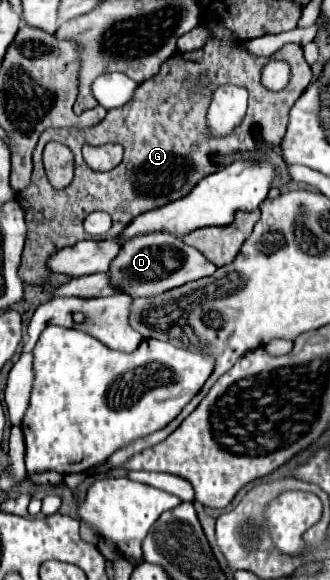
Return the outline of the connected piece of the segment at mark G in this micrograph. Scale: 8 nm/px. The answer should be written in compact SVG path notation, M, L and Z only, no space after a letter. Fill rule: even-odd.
M216 19L208 23L208 31L210 31L210 39L206 41L204 47L188 53L172 55L168 61L162 63L160 73L156 77L140 83L128 107L108 111L106 117L96 127L86 129L82 133L78 129L48 129L40 135L40 141L34 149L32 183L30 187L26 187L26 191L18 193L20 195L18 201L24 207L24 213L28 215L28 235L26 235L22 267L20 267L20 277L26 283L46 285L50 281L52 271L48 269L48 259L52 257L52 253L64 247L72 247L74 243L84 239L114 239L132 223L132 219L136 219L136 215L164 207L166 203L186 197L200 179L218 171L218 163L214 159L216 155L254 149L252 127L260 127L264 139L272 145L282 141L288 127L292 105L304 93L304 87L312 83L312 69L304 61L302 47L296 43L288 43L270 57L270 59L286 61L292 69L288 87L284 91L272 93L264 89L260 83L260 69L264 67L268 57L256 57L248 53L242 47L244 41L238 41L236 35ZM198 73L212 75L214 85L230 83L248 89L250 93L248 111L242 123L234 129L234 133L226 137L212 137L208 133L208 123L206 123L208 91L196 97L184 95L184 79L188 75L198 75ZM50 141L58 141L66 145L74 155L74 179L66 189L54 189L44 173L42 149ZM84 141L90 145L106 145L106 143L122 145L124 147L122 163L106 173L90 169L82 159ZM92 211L106 211L112 215L114 221L112 229L102 237L92 237L82 227L86 215Z

